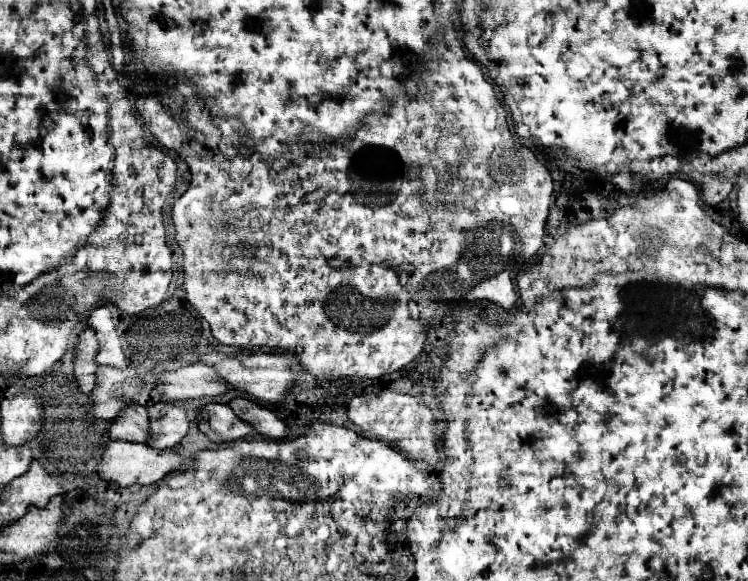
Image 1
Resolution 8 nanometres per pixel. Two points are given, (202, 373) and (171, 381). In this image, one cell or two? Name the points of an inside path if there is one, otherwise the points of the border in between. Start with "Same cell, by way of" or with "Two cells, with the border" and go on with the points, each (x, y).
Same cell, by way of (186, 374)

